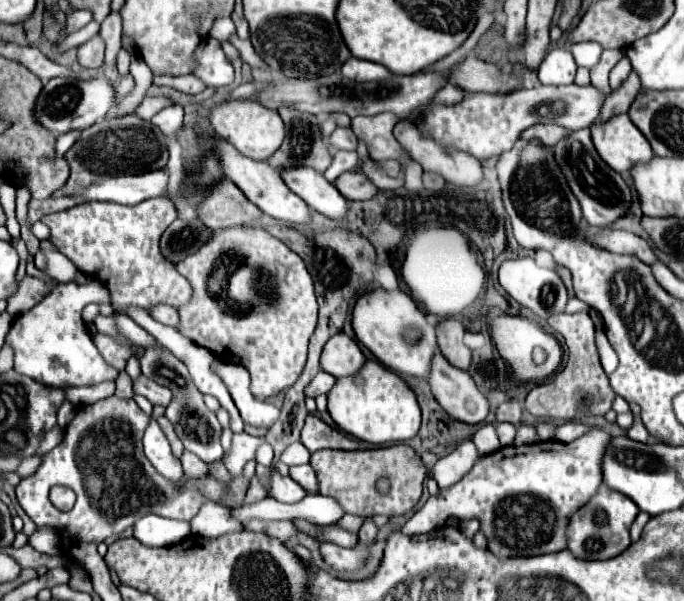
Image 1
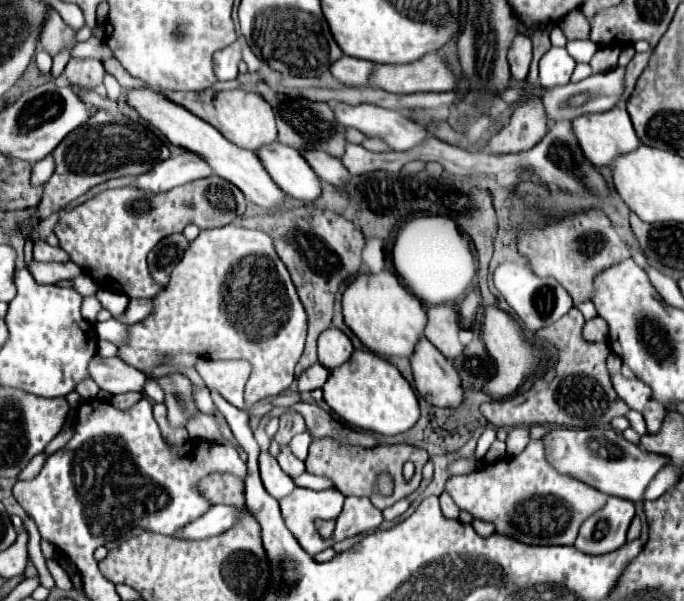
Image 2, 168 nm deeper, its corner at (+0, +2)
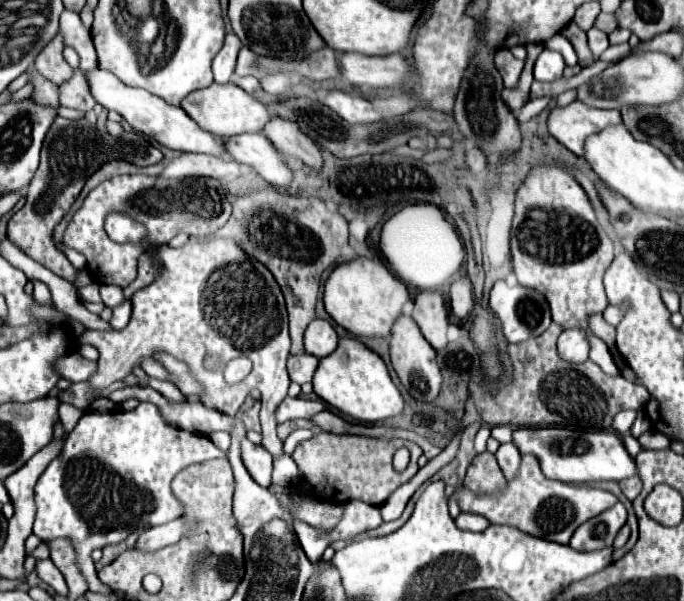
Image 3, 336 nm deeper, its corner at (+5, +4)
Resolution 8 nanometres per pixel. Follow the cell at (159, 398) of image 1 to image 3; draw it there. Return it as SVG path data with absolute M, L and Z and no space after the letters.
M73 351L73 355L65 355L65 359L61 361L61 377L73 383L87 381L95 373L97 373L97 361L89 361L81 357L77 351Z

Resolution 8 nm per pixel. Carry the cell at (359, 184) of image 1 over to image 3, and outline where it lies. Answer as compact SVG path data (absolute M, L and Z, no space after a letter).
M273 117L269 121L269 127L265 127L263 133L279 151L303 161L307 167L315 171L323 169L321 149L307 135L301 135L301 131L293 127L293 123L285 123L285 119Z

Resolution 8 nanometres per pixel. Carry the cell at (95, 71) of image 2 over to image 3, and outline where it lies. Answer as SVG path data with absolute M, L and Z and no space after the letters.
M75 69L73 77L65 81L65 85L59 85L59 103L63 107L73 107L81 111L91 111L95 105L95 99L89 91L89 83L83 69Z

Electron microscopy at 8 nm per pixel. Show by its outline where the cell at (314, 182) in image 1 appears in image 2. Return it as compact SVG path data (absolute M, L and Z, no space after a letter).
M274 141L256 153L264 169L286 195L300 201L314 201L320 197L320 179L296 149Z

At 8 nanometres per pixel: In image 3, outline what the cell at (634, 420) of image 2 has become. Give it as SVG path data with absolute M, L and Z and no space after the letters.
M639 411L639 413L637 413L637 419L635 419L633 427L631 427L631 435L639 437L639 435L641 435L641 433L645 433L647 429L651 429L651 423L649 423L647 415L645 415L643 411Z

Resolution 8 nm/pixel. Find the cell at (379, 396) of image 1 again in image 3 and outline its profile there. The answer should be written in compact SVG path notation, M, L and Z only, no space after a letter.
M351 337L341 339L337 351L327 355L327 359L319 361L319 367L313 377L313 391L331 407L363 423L377 423L397 417L403 413L405 407L403 395L391 381L389 369L383 359L371 349L367 349L361 341Z

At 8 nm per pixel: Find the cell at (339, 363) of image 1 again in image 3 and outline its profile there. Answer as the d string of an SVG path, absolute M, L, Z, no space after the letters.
M315 319L313 323L309 323L309 327L305 331L305 351L309 355L323 359L337 349L337 343L339 343L339 339L337 339L337 333L331 327L331 323L327 323L323 319Z

